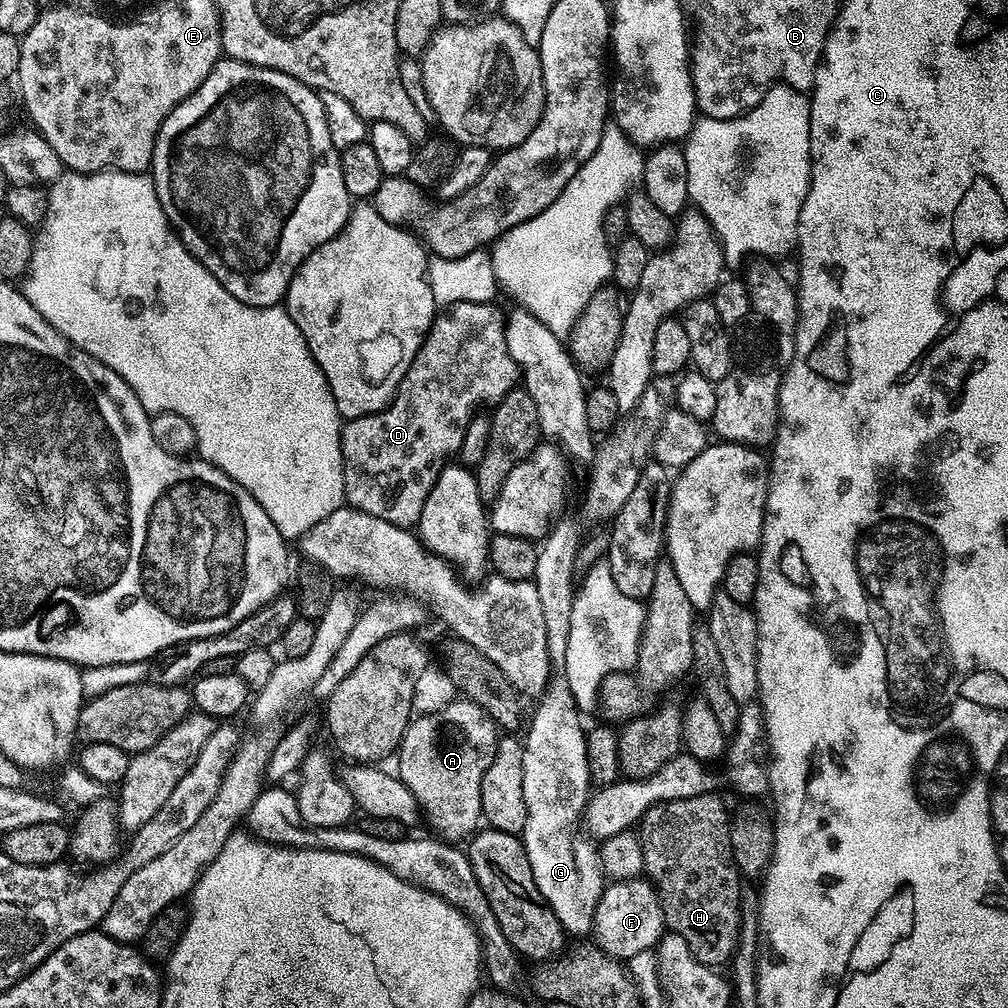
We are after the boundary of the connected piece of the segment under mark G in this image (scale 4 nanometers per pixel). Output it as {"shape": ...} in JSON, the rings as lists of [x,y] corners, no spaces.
{"shape":[[[566,686],[559,687],[549,687],[544,696],[539,699],[537,704],[540,705],[537,706],[532,721],[529,719],[526,724],[528,733],[522,736],[524,745],[522,798],[526,798],[528,811],[522,839],[526,858],[530,858],[530,870],[534,874],[534,882],[542,898],[546,898],[550,910],[554,910],[565,933],[569,937],[584,935],[587,937],[592,930],[600,895],[604,893],[606,887],[606,877],[604,867],[600,864],[599,847],[589,839],[582,827],[582,817],[585,815],[590,799],[590,777],[584,741],[586,728],[585,725],[580,725],[582,716],[570,690]]]}

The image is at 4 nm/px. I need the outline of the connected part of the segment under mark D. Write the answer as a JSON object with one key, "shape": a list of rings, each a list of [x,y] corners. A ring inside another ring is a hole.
{"shape":[[[458,302],[457,304],[447,305],[437,315],[436,319],[433,320],[432,325],[428,327],[428,331],[425,332],[424,340],[420,343],[418,354],[414,358],[414,362],[410,362],[408,373],[404,375],[400,385],[396,387],[396,395],[392,397],[392,401],[388,403],[388,407],[369,416],[354,418],[353,420],[347,421],[341,427],[340,449],[342,450],[342,458],[344,459],[344,499],[351,507],[362,510],[366,514],[374,514],[374,518],[382,518],[399,528],[411,529],[413,526],[419,525],[422,506],[426,506],[426,498],[430,494],[430,490],[434,486],[438,474],[445,468],[449,458],[455,457],[459,453],[460,447],[462,446],[462,438],[466,434],[466,426],[472,420],[477,409],[479,409],[476,407],[479,404],[488,404],[487,406],[495,405],[511,388],[517,387],[522,373],[519,366],[514,362],[514,358],[510,358],[508,347],[506,346],[506,334],[504,333],[505,313],[503,311],[500,313],[494,305],[495,303],[492,302],[487,304],[483,304],[482,302]]]}

